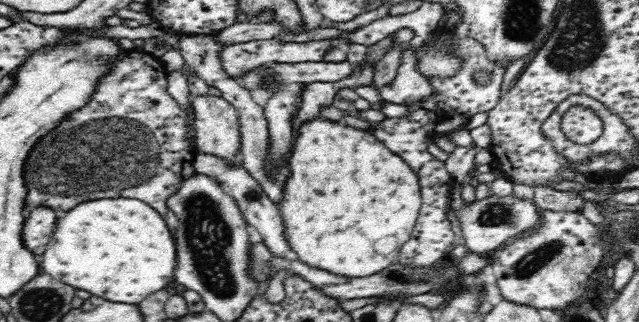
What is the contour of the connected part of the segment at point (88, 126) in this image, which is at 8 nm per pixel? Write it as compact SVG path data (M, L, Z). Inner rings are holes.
M142 50L120 51L115 57L112 66L96 81L88 102L65 114L25 156L25 207L68 212L80 202L128 196L152 206L172 230L177 222L175 214L166 210L166 197L181 180L196 173L197 153L190 149L186 113L168 94L169 72L160 59Z

